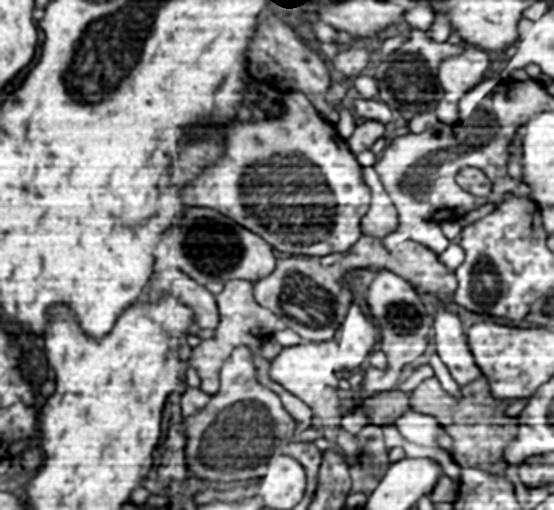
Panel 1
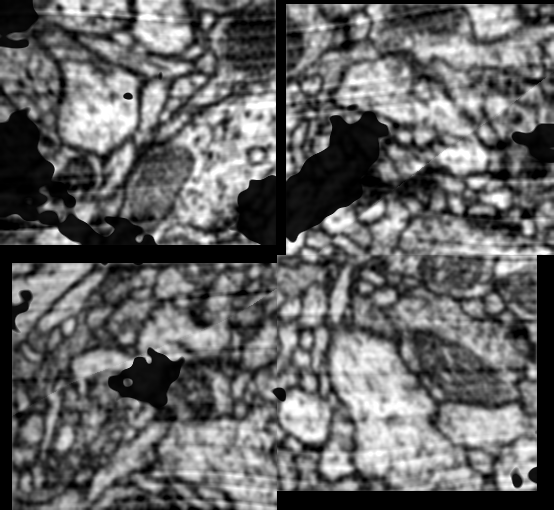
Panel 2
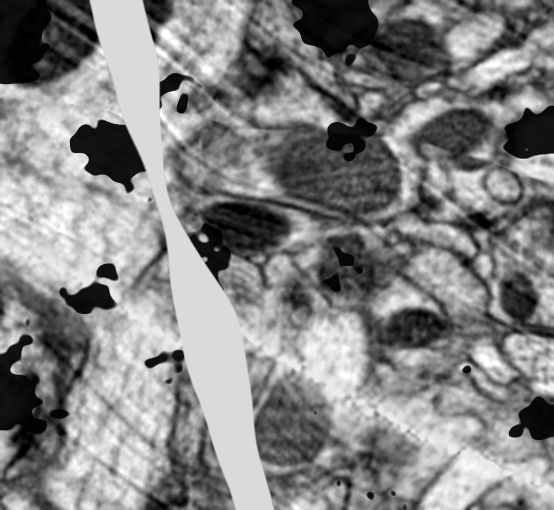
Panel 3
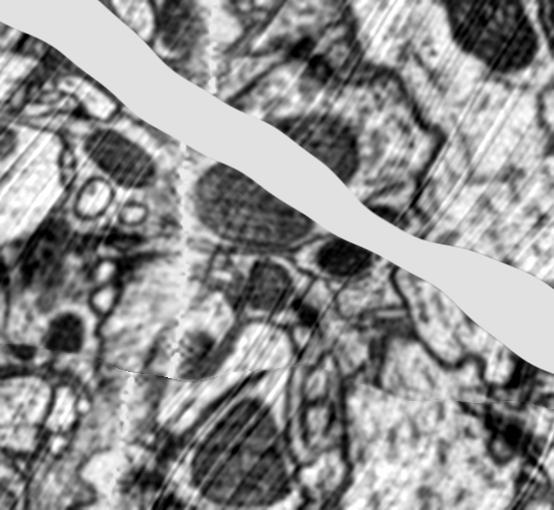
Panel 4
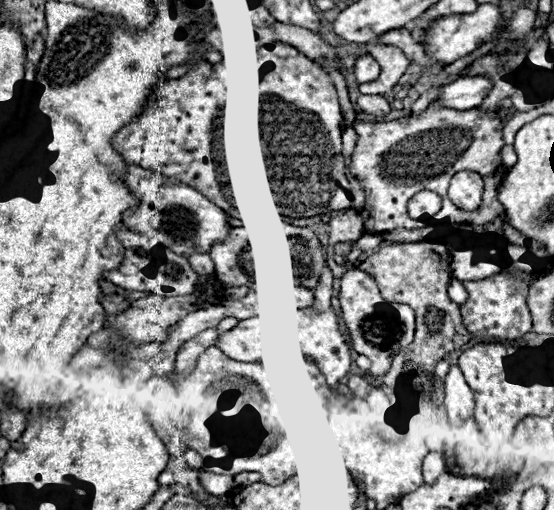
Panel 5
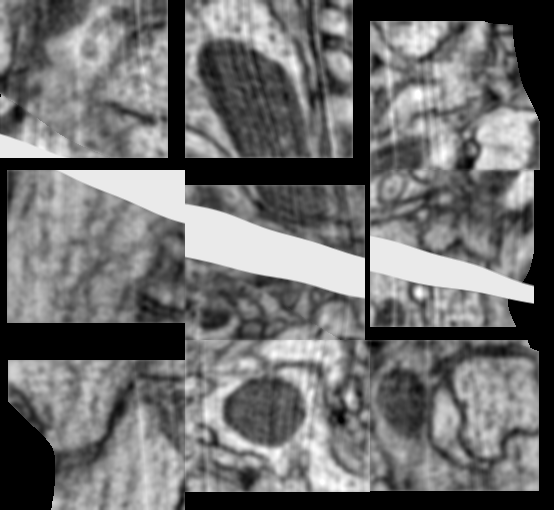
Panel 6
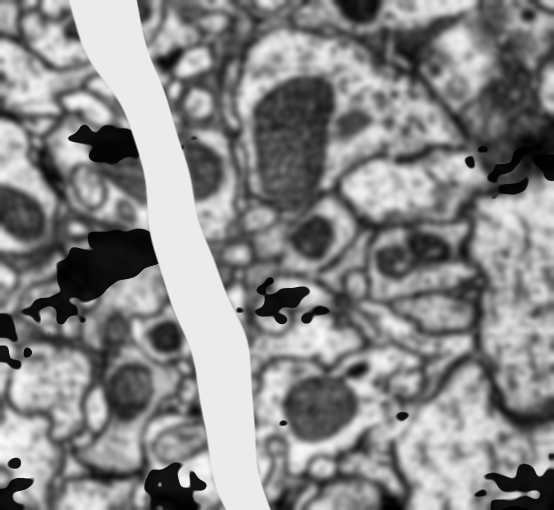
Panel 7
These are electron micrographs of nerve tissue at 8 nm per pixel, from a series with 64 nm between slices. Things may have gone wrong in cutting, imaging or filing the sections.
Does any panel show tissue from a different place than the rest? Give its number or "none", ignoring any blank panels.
2

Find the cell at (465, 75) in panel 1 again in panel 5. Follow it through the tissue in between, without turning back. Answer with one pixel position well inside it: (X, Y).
(451, 37)

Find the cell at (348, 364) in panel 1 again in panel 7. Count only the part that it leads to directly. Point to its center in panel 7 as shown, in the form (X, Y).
(315, 339)

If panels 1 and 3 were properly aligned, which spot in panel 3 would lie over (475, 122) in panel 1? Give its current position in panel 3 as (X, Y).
(469, 126)

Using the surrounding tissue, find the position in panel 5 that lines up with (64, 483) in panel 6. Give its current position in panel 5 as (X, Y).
(33, 444)

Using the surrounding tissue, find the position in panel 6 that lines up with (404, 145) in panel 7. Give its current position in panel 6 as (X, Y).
(144, 107)

